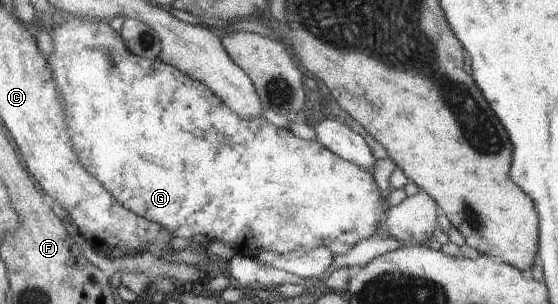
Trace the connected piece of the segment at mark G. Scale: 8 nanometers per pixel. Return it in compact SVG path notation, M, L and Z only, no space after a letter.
M75 17L65 20L60 25L55 25L50 30L50 35L53 39L53 54L46 57L46 61L59 91L58 97L62 102L68 133L79 162L91 176L99 180L103 188L112 194L112 197L119 204L133 212L134 215L160 224L179 242L184 243L193 240L196 236L203 235L210 242L229 244L236 254L251 258L255 258L263 251L284 255L297 249L308 251L325 247L331 251L333 258L335 258L350 251L360 240L373 235L377 224L385 218L388 210L385 201L386 193L379 190L369 171L360 169L356 164L333 154L319 141L308 141L295 136L289 128L279 128L263 116L242 119L216 94L213 94L205 84L193 80L190 76L183 74L174 66L161 62L158 58L151 60L134 55L126 47L120 33L111 28L107 21Z

